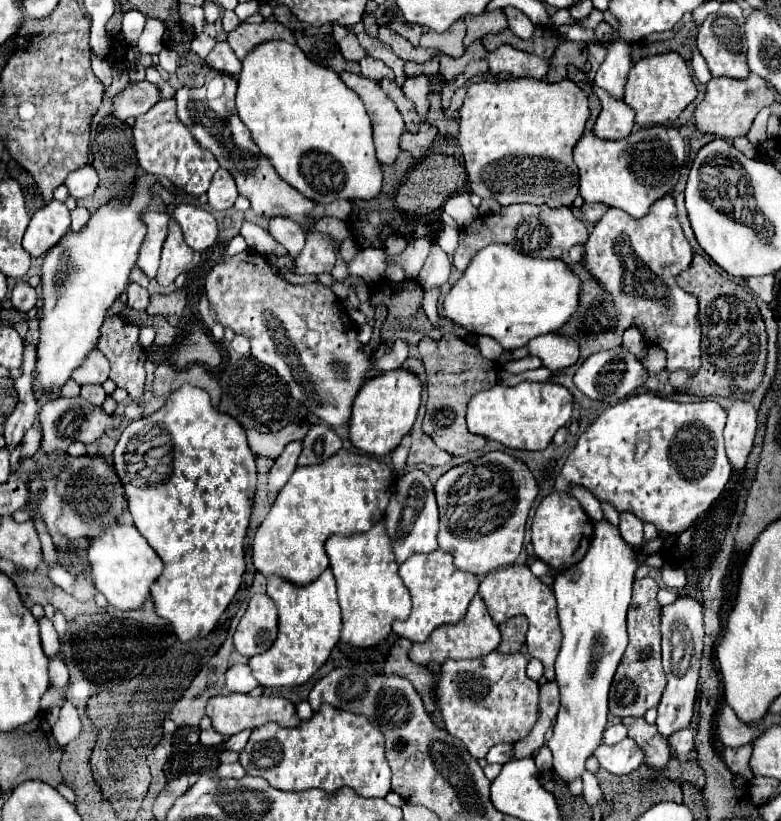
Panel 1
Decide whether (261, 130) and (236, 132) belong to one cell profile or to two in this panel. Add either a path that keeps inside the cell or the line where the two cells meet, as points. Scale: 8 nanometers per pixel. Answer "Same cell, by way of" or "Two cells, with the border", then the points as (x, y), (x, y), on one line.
Two cells, with the border (237, 93), (235, 103), (238, 116), (250, 129), (252, 138), (260, 149), (261, 155), (264, 155), (274, 168)

